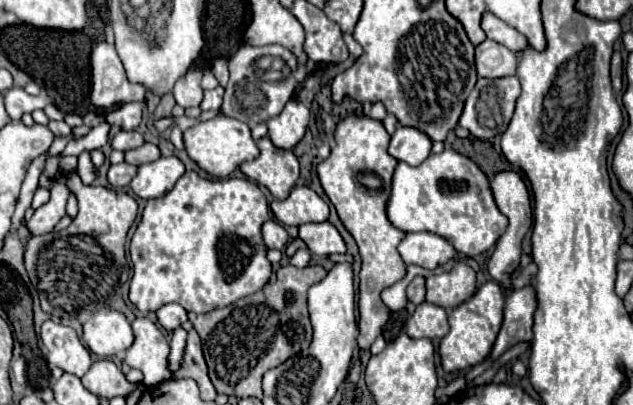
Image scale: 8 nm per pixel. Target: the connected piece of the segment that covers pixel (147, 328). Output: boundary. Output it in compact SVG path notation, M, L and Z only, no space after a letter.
M137 318L133 322L135 342L127 350L125 362L131 368L139 368L145 374L143 384L149 388L153 384L161 384L163 380L169 380L169 368L167 368L167 356L169 356L169 342L165 338L165 332L151 322L149 318Z

